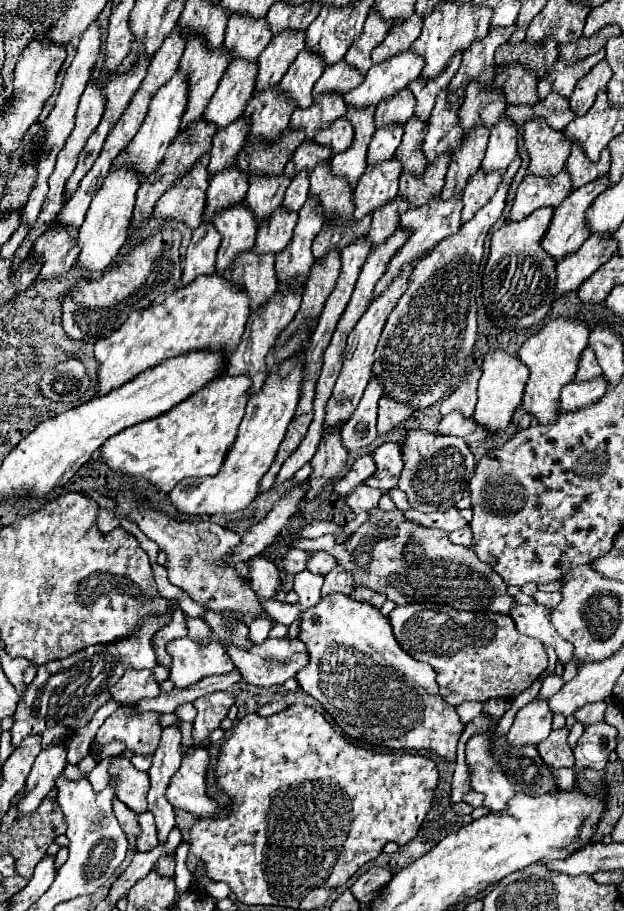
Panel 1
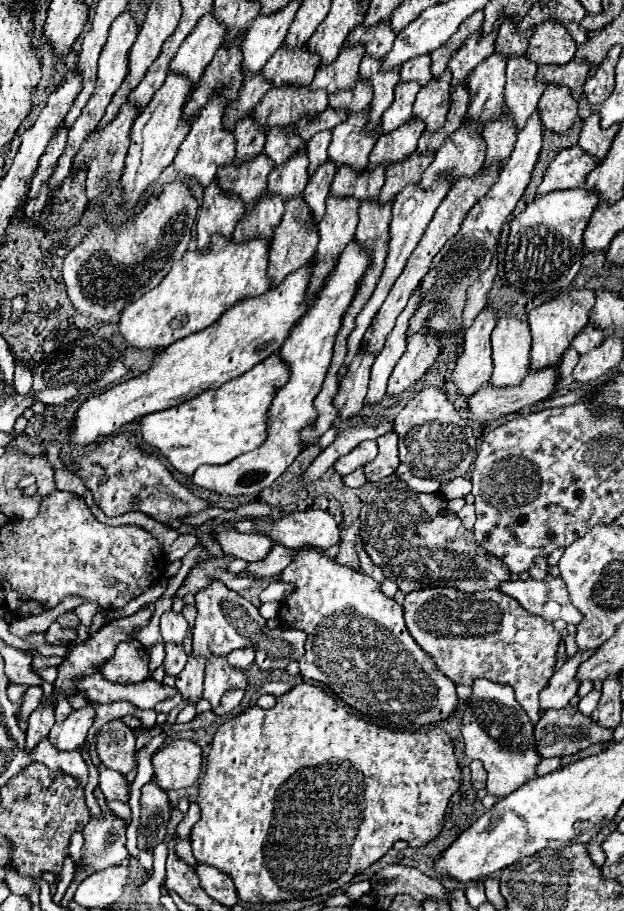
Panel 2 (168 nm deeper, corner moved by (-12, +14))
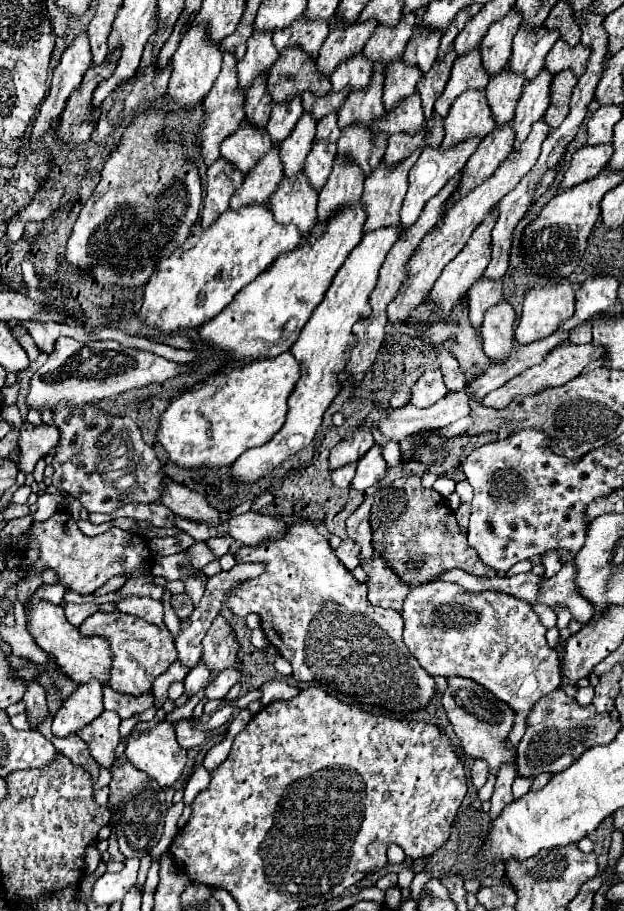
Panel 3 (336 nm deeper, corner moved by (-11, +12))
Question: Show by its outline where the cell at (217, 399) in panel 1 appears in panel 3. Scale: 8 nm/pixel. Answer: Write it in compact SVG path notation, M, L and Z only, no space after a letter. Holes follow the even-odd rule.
M282 353L276 359L264 359L256 363L248 363L244 367L226 369L218 373L214 379L196 385L194 389L182 393L172 399L166 411L160 415L160 425L156 431L156 441L162 443L168 457L182 469L220 469L232 461L236 461L244 451L258 447L270 441L284 425L286 417L286 399L292 393L292 387L300 379L300 367L292 353Z

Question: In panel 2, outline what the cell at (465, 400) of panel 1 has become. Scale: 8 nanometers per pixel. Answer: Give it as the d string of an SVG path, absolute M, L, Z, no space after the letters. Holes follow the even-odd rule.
M485 307L465 333L465 351L453 371L453 383L459 387L463 397L469 397L481 389L491 377L493 361L489 335L495 327L495 321L495 311L491 307Z

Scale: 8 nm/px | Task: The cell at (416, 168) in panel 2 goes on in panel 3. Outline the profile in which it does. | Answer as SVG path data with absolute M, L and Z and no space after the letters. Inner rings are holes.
M426 131L424 135L392 135L392 139L388 139L384 163L394 167L396 163L402 163L410 153L424 147L426 147Z

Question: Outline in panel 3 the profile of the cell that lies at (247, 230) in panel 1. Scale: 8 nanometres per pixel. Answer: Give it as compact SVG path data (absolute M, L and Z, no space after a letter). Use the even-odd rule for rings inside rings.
M240 127L236 135L230 135L220 145L220 157L234 165L244 177L256 167L256 163L272 149L272 141L264 131L252 131L252 127Z

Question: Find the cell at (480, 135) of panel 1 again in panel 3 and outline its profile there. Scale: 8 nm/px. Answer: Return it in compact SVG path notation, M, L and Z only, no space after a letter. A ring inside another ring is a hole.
M512 9L500 23L494 23L488 29L488 35L480 43L482 67L490 77L500 75L510 59L512 51L512 37L518 33L520 15Z

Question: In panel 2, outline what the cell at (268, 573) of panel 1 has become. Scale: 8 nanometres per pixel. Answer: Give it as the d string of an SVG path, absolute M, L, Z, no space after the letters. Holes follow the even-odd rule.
M217 523L211 529L211 535L221 545L225 555L233 555L243 561L261 561L273 547L269 537L257 533L239 533L231 523Z

